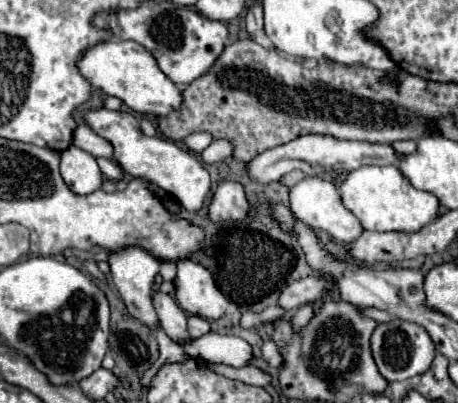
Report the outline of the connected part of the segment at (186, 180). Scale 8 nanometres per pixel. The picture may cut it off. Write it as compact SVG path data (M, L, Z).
M100 107L86 111L82 119L96 135L102 135L102 139L106 139L112 145L114 161L124 169L124 173L152 181L160 189L174 195L188 211L198 211L204 205L210 193L210 175L194 155L176 147L170 139L146 137L140 131L138 119L130 113L108 111Z

